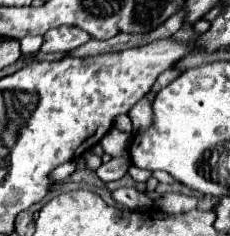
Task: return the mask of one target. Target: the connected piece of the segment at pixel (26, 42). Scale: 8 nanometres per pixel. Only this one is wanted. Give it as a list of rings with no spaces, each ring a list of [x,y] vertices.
[[[25,36],[19,40],[21,44],[21,54],[31,54],[41,48],[41,36]]]

